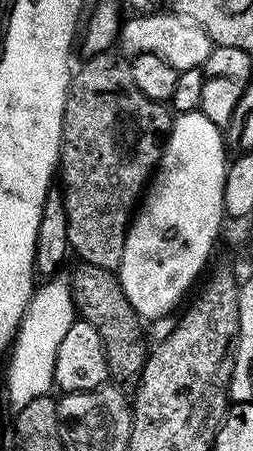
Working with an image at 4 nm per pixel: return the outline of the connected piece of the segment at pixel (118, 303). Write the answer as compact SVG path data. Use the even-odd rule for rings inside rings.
M78 262L69 277L73 302L78 314L97 331L103 339L104 353L107 355L110 382L127 395L136 392L141 381L142 369L148 357L149 345L145 343L142 318L131 307L130 300L122 289L120 276L114 271L94 264Z

